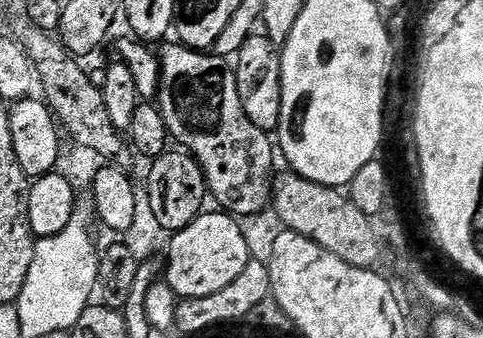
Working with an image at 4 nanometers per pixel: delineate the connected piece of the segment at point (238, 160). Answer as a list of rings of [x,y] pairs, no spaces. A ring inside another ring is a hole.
[[[168,47],[163,52],[159,52],[160,75],[160,99],[158,106],[162,117],[168,126],[169,136],[176,139],[181,148],[187,151],[193,159],[199,163],[204,170],[204,180],[208,182],[208,190],[211,198],[217,199],[221,203],[225,212],[239,217],[251,211],[254,214],[261,214],[269,210],[273,202],[271,190],[265,189],[260,195],[260,200],[251,207],[248,206],[248,175],[256,179],[261,175],[262,178],[271,180],[274,175],[272,163],[268,160],[268,151],[274,147],[270,140],[269,132],[258,129],[250,117],[246,117],[246,109],[242,109],[242,97],[238,97],[238,81],[233,64],[225,56],[215,53],[203,55],[200,51],[191,51],[188,47]]]

